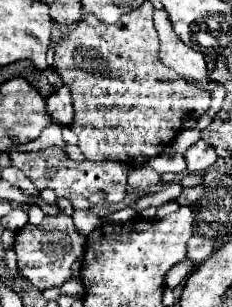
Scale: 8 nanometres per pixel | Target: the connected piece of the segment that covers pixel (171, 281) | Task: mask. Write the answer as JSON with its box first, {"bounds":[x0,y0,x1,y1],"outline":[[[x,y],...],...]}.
{"bounds":[167,260,193,288],"outline":[[[183,260],[183,262],[179,262],[177,266],[173,266],[171,270],[169,270],[169,274],[167,274],[167,288],[177,288],[183,280],[185,280],[185,276],[187,274],[191,274],[193,272],[193,264],[191,262],[187,262],[187,260]]]}

